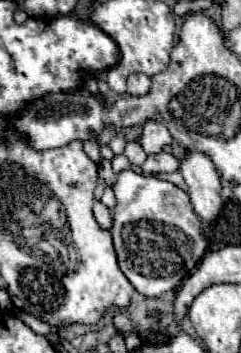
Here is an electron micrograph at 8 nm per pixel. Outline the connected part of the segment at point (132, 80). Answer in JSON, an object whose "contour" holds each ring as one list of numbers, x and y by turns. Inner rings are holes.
{"contour":[[130,74,128,78,128,94,130,96,144,96,150,90,150,78,146,74]]}

